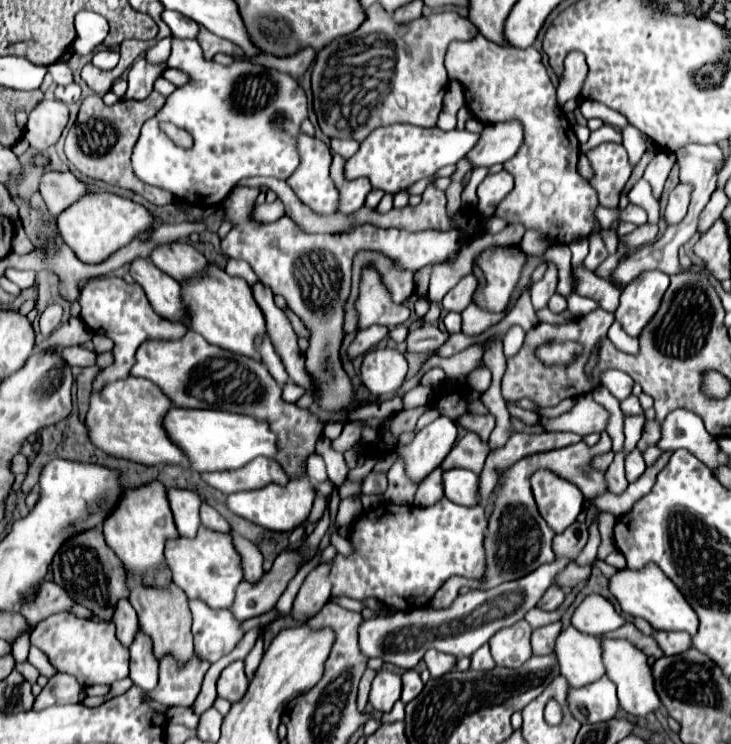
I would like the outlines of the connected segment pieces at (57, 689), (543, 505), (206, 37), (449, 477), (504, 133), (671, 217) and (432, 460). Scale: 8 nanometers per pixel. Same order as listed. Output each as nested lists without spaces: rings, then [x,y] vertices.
[[[57,672],[53,678],[49,678],[47,686],[35,698],[33,706],[37,710],[43,710],[43,708],[49,708],[53,704],[79,702],[81,692],[83,692],[83,684],[79,684],[79,680],[75,680],[75,676],[65,674],[65,672]]]
[[[541,468],[531,476],[531,488],[541,516],[555,532],[563,532],[571,526],[583,510],[583,492],[547,468]]]
[[[201,28],[201,34],[197,36],[197,40],[199,40],[201,48],[203,48],[203,56],[207,56],[209,60],[211,60],[217,52],[225,52],[225,54],[229,54],[229,56],[243,56],[243,50],[241,50],[239,46],[235,46],[235,44],[231,44],[231,42],[227,42],[227,40],[221,40],[219,36],[211,34],[211,32],[205,30],[205,28]]]
[[[453,468],[449,472],[443,472],[443,486],[445,486],[445,496],[461,506],[477,506],[479,504],[479,494],[477,494],[477,484],[479,484],[479,474],[471,470],[459,470]]]
[[[515,120],[499,122],[499,124],[487,124],[483,128],[481,140],[477,146],[467,154],[467,158],[475,166],[493,166],[493,164],[503,164],[511,160],[517,152],[519,146],[523,146],[523,124]]]
[[[679,184],[671,194],[669,194],[669,202],[665,208],[665,222],[667,224],[677,224],[685,218],[687,208],[691,202],[691,184]]]
[[[439,416],[435,422],[419,430],[411,444],[401,450],[411,480],[421,482],[429,472],[439,468],[443,458],[453,448],[457,428],[451,418]]]

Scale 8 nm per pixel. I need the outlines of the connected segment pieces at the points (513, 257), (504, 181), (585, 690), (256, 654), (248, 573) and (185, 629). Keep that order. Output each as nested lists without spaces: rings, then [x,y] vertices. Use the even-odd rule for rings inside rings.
[[[491,246],[475,256],[475,268],[481,270],[485,284],[477,284],[473,304],[485,312],[501,312],[515,292],[527,254],[517,246]]]
[[[501,170],[499,174],[487,174],[487,178],[479,184],[477,188],[477,196],[479,196],[479,212],[485,218],[491,218],[495,214],[497,204],[513,190],[515,180],[509,172]]]
[[[603,676],[601,680],[583,686],[583,688],[571,688],[569,690],[569,708],[573,716],[581,724],[597,724],[603,720],[617,718],[619,712],[619,700],[615,692],[615,684]]]
[[[259,635],[257,641],[245,659],[245,674],[249,680],[254,676],[254,672],[258,668],[262,656],[264,654],[264,643],[262,636]]]
[[[231,532],[233,536],[233,542],[235,542],[235,548],[241,556],[241,562],[243,562],[243,572],[245,572],[245,580],[247,582],[257,582],[263,578],[263,556],[259,552],[259,548],[255,544],[251,544],[249,540],[241,538],[239,534]]]
[[[129,580],[127,584],[131,588],[129,602],[137,610],[139,616],[139,626],[141,630],[151,638],[153,642],[153,654],[157,660],[163,656],[171,656],[179,666],[187,664],[193,656],[193,636],[191,636],[191,612],[187,604],[187,596],[181,588],[175,584],[171,588],[143,588],[139,580]]]

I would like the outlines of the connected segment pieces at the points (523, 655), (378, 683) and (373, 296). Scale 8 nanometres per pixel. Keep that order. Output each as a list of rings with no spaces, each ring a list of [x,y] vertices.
[[[519,620],[511,628],[503,628],[501,632],[497,632],[489,640],[491,654],[497,666],[519,668],[521,664],[525,664],[533,656],[531,632],[533,628],[525,620]]]
[[[377,670],[369,692],[369,704],[379,712],[389,712],[401,696],[401,676],[391,670]]]
[[[375,270],[363,272],[357,310],[359,310],[359,328],[369,328],[373,324],[383,324],[391,328],[403,324],[409,318],[409,308],[391,302],[389,292],[379,282]]]

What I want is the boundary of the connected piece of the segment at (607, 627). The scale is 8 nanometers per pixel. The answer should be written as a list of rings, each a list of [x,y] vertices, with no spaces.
[[[591,594],[575,610],[571,622],[579,632],[599,636],[621,628],[627,620],[613,608],[613,604],[607,598]]]

